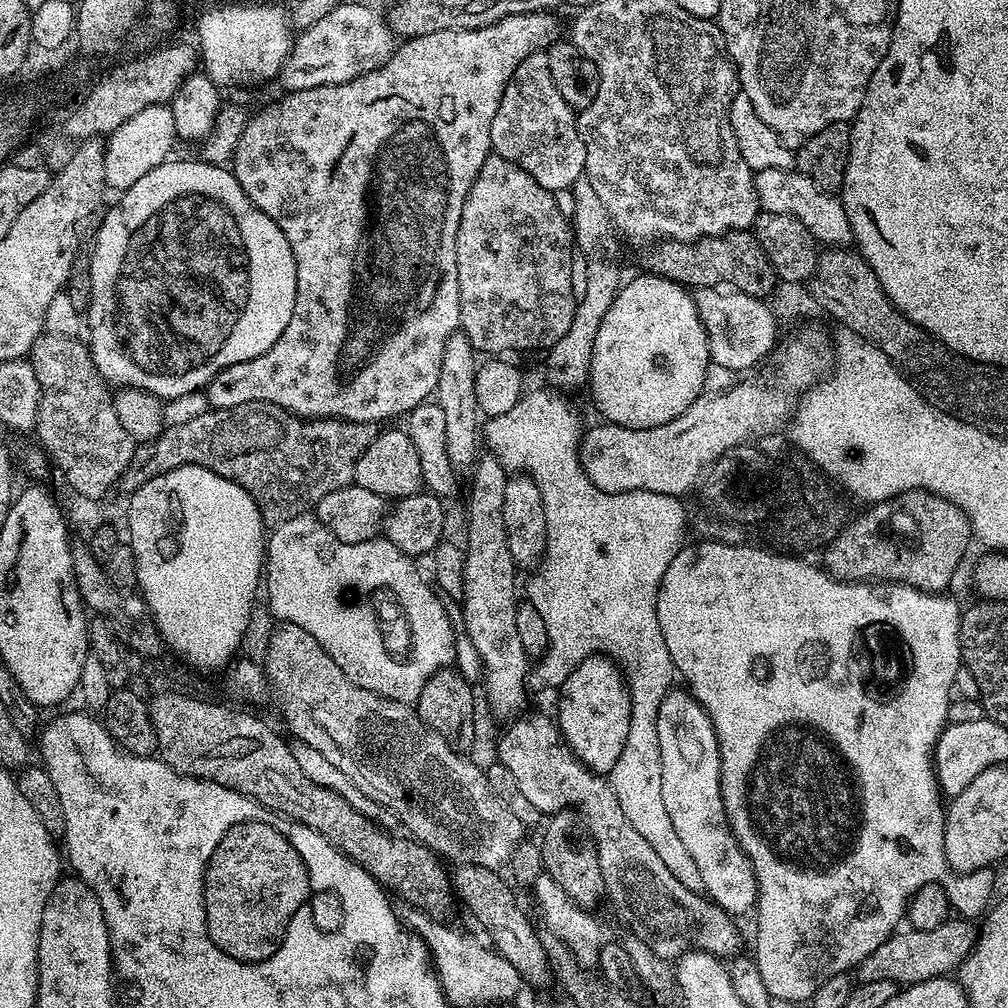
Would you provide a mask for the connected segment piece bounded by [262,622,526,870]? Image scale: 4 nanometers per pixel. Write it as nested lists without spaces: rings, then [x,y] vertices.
[[[275,625],[262,667],[271,691],[280,699],[284,720],[299,743],[313,748],[330,766],[342,770],[345,781],[376,804],[400,816],[409,837],[429,847],[437,857],[453,860],[453,865],[473,864],[483,868],[503,869],[511,861],[520,841],[525,839],[526,825],[518,822],[508,805],[492,791],[483,767],[454,751],[433,732],[409,705],[359,688],[330,658],[330,654],[302,626]]]

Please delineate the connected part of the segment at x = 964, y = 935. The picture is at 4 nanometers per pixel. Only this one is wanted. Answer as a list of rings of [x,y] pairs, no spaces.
[[[960,918],[949,919],[948,923],[938,926],[934,930],[897,931],[874,954],[867,956],[858,965],[859,979],[863,982],[878,982],[892,980],[898,986],[921,984],[939,976],[955,973],[964,959],[972,953],[978,943],[978,932],[971,928],[971,923]]]

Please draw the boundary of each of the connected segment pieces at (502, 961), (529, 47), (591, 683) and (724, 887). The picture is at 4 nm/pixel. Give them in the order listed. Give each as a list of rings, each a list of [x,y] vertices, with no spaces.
[[[419,910],[409,911],[406,922],[415,935],[423,940],[428,952],[432,955],[432,966],[436,969],[436,977],[440,980],[440,989],[453,1005],[456,1004],[500,1004],[503,1000],[512,1002],[522,983],[518,970],[505,956],[493,950],[487,943],[479,944],[472,936],[467,936],[464,932],[459,932],[456,928],[451,928],[448,924],[440,924],[439,919],[433,918]]]
[[[531,12],[504,18],[481,28],[447,28],[405,39],[381,68],[364,73],[340,85],[316,86],[314,89],[289,92],[278,104],[268,104],[261,112],[244,121],[242,138],[230,161],[230,171],[238,186],[262,214],[266,214],[286,234],[296,263],[296,297],[286,330],[258,358],[222,370],[209,382],[206,395],[213,409],[233,408],[246,402],[276,404],[293,416],[309,420],[349,420],[352,424],[375,425],[376,420],[403,417],[425,403],[438,386],[438,370],[442,370],[442,354],[446,342],[460,328],[460,295],[458,294],[458,224],[463,203],[471,184],[478,178],[483,163],[493,155],[491,122],[498,113],[504,88],[511,76],[535,52],[543,52],[561,39],[560,24],[552,12]]]
[[[607,656],[586,658],[572,671],[570,678],[560,685],[558,695],[560,701],[556,704],[554,719],[568,743],[568,749],[592,772],[611,772],[614,762],[618,762],[622,754],[622,746],[626,746],[626,734],[630,734],[630,694],[619,667]]]
[[[669,691],[658,710],[658,744],[662,754],[662,802],[666,802],[666,814],[670,814],[670,822],[674,822],[674,831],[686,845],[690,858],[694,858],[694,866],[698,866],[700,888],[706,893],[707,899],[717,904],[729,916],[741,918],[740,916],[755,909],[758,886],[754,870],[742,846],[736,841],[726,814],[722,798],[723,784],[720,781],[722,750],[718,746],[712,719],[706,714],[704,707],[687,691],[676,691]]]

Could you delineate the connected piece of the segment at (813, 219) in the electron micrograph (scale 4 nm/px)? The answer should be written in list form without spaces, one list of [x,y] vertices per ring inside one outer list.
[[[792,168],[762,170],[761,172],[755,173],[754,179],[756,182],[756,196],[760,199],[760,206],[763,211],[796,216],[802,222],[802,226],[806,226],[810,230],[810,234],[821,245],[848,246],[853,243],[850,218],[846,218],[844,201],[840,199],[839,195],[822,190],[822,186],[818,186],[818,182],[806,178],[806,174],[797,172]]]

